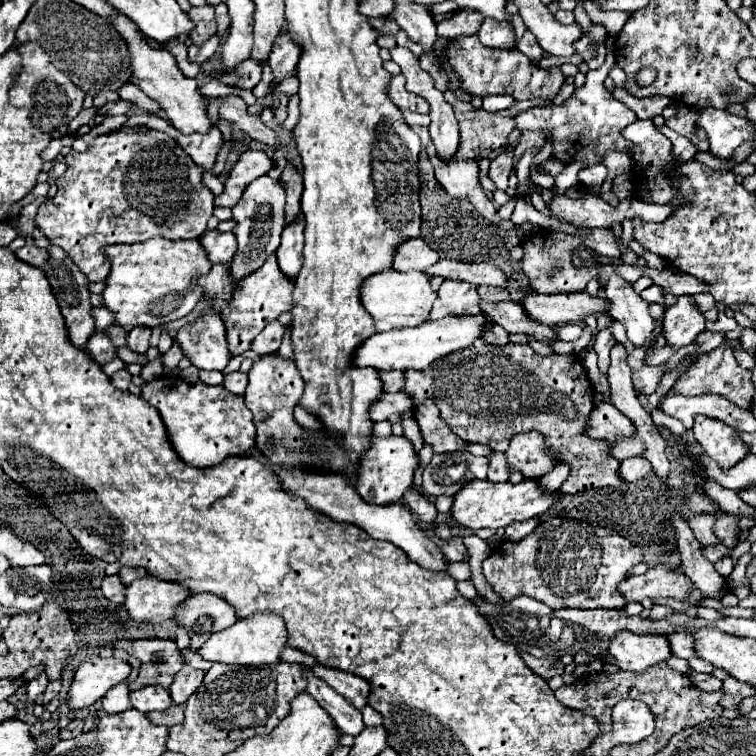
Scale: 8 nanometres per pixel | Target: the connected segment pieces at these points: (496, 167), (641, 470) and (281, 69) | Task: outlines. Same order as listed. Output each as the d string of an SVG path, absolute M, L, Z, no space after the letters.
M504 151L502 155L498 155L492 163L490 163L490 179L494 181L494 185L498 189L506 189L508 187L508 175L514 169L514 153L512 151Z
M632 457L632 459L624 459L618 467L618 477L626 483L632 483L632 481L638 481L642 477L646 477L648 473L652 471L650 467L650 461L648 459L642 459L642 457Z
M286 31L280 33L276 37L274 49L268 57L268 63L272 67L274 77L284 79L286 75L292 75L292 71L298 65L298 55L300 53L302 53L302 49L298 47L298 43L294 43L294 39L290 39L290 35L286 35Z

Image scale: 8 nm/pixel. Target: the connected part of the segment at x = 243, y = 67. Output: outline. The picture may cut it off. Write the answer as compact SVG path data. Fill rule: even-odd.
M246 59L246 63L240 63L240 67L238 67L238 71L234 71L234 75L230 75L228 71L220 71L220 73L212 73L212 75L218 77L218 81L222 81L224 85L236 85L240 89L254 89L262 75L262 63L258 63L254 59Z

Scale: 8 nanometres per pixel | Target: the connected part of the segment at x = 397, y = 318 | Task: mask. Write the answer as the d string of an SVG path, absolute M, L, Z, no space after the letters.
M382 271L378 275L370 275L360 287L360 301L364 303L366 311L374 319L376 331L390 331L390 329L406 329L418 327L428 319L432 303L436 301L436 291L430 287L430 279L418 271Z

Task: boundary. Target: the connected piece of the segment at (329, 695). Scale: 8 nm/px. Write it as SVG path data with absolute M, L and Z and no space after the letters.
M306 669L306 679L308 679L308 689L306 691L320 703L320 707L324 707L330 713L330 717L336 723L336 727L342 729L344 733L356 737L364 729L362 713L358 709L350 707L350 703L346 703L342 699L342 695L338 695L322 679L312 675L310 669Z

